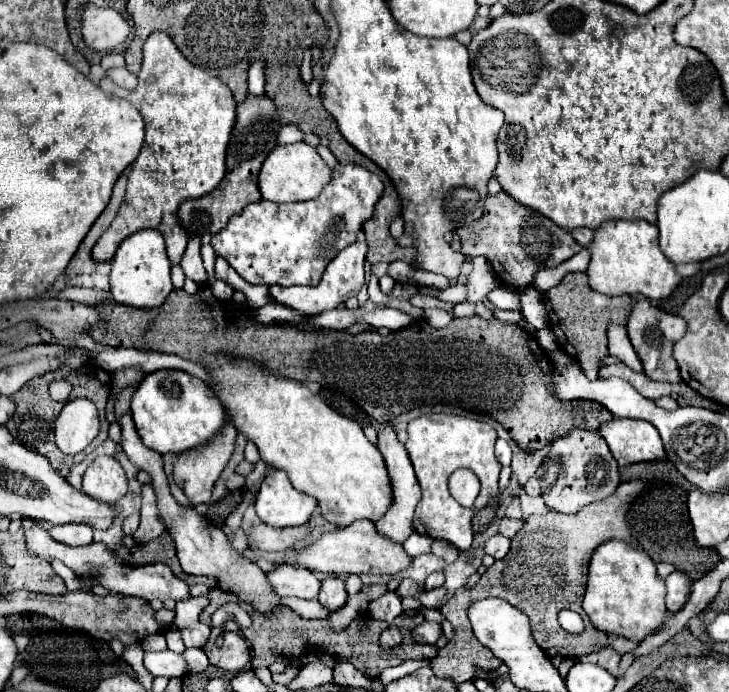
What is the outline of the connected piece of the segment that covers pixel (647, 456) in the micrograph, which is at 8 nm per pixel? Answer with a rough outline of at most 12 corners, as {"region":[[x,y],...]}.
{"region":[[614,418],[600,426],[620,466],[662,460],[650,422]]}

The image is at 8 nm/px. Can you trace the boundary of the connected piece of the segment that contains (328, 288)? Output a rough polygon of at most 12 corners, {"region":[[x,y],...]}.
{"region":[[368,244],[344,248],[318,286],[270,286],[270,296],[314,316],[364,286]]}

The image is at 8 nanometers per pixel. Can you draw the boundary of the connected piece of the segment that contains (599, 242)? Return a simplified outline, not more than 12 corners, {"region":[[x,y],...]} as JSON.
{"region":[[646,220],[594,232],[600,294],[668,298],[682,282]]}

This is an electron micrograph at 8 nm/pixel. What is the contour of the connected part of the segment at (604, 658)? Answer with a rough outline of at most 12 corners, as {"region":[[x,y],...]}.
{"region":[[614,648],[586,654],[584,662],[618,672],[620,654]]}

